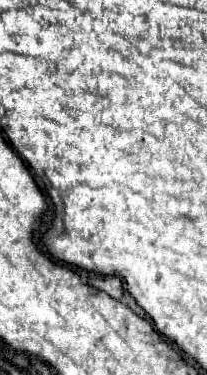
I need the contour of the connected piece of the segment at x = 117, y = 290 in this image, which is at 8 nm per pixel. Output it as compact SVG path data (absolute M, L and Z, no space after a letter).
M97 275L97 277L89 277L87 283L101 289L101 291L105 291L105 293L109 293L115 299L123 297L123 285L121 285L119 277L99 277Z

